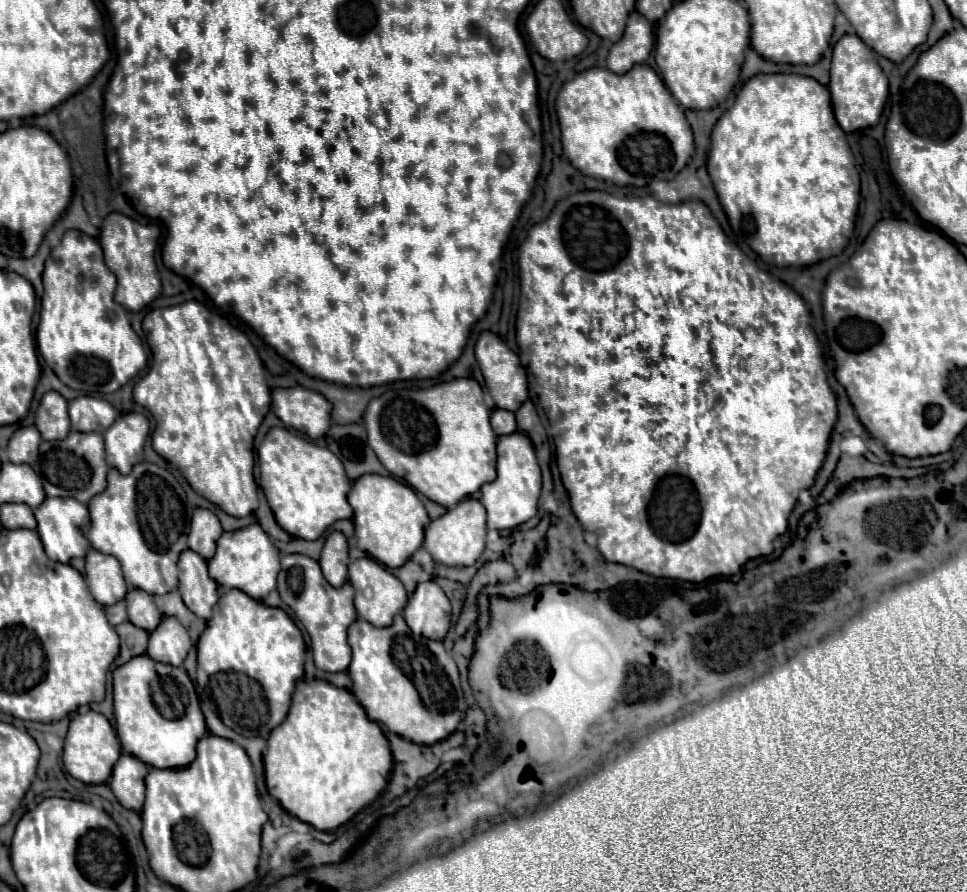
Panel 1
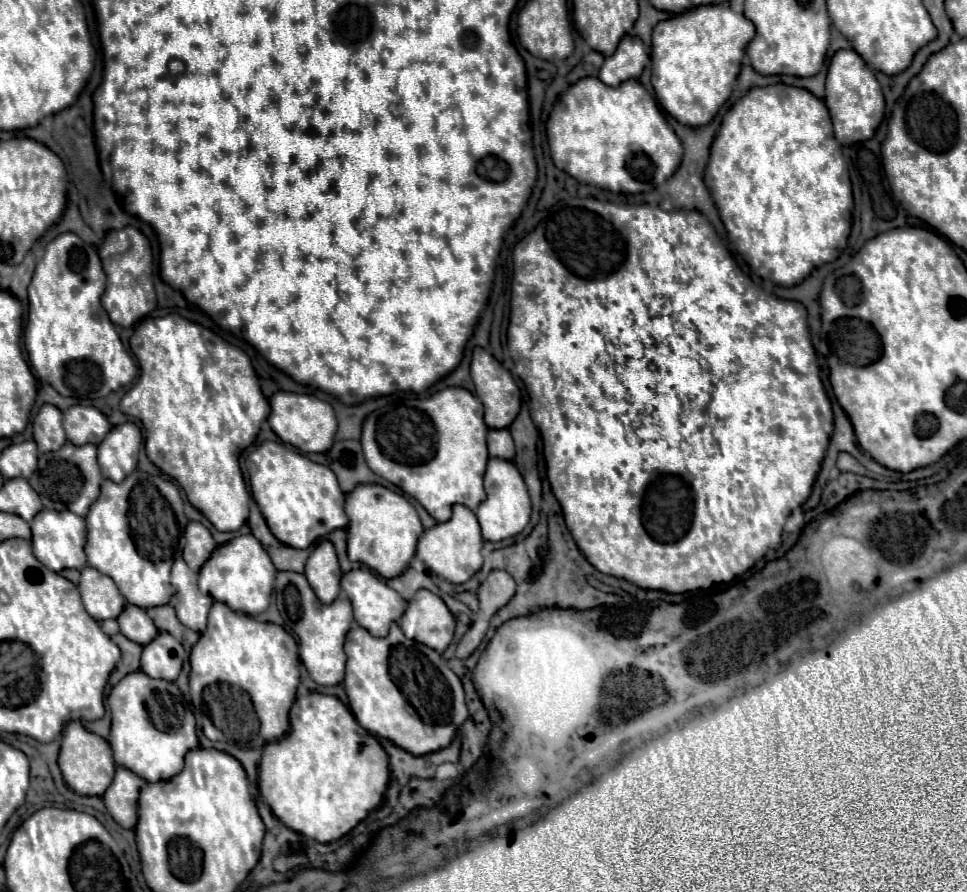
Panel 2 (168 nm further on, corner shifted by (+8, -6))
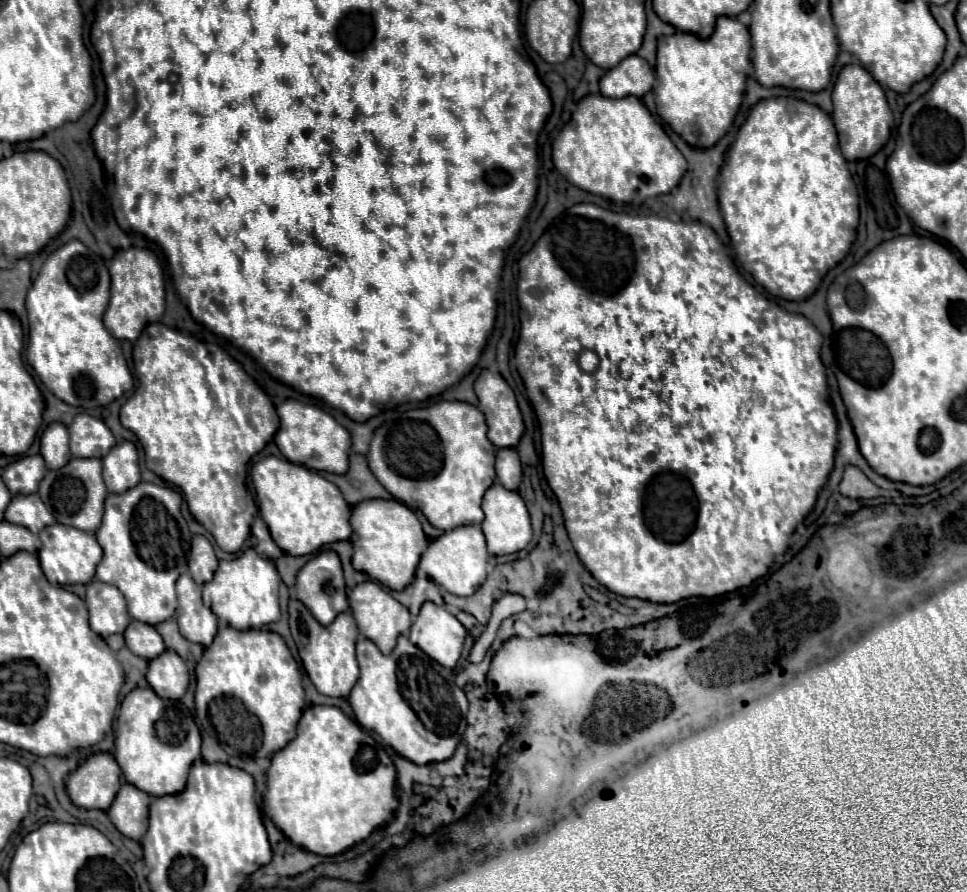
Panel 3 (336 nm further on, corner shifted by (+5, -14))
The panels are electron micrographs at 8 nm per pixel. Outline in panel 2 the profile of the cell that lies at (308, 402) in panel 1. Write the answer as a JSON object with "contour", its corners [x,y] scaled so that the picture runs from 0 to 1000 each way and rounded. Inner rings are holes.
{"contour":[[[287,438],[279,445],[279,467],[277,474],[281,483],[294,494],[300,497],[302,501],[314,506],[314,508],[333,508],[339,506],[345,497],[345,485],[347,485],[347,467],[343,456],[325,445],[325,443],[312,443],[312,441],[296,441]]]}

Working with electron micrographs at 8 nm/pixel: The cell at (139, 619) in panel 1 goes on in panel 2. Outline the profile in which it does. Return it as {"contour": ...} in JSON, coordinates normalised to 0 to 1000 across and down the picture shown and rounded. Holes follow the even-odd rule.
{"contour":[[[134,676],[122,689],[122,698],[124,698],[124,710],[145,723],[155,721],[163,712],[163,705],[161,705],[159,696],[153,692],[153,687]]]}

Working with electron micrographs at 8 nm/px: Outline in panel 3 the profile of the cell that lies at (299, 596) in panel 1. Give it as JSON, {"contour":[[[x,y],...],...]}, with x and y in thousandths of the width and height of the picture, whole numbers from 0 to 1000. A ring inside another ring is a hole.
{"contour":[[[301,672],[299,701],[301,701],[301,710],[307,721],[313,748],[320,761],[324,763],[324,768],[328,770],[328,775],[340,781],[359,781],[363,777],[363,770],[371,761],[371,748],[367,739],[367,719],[369,719],[371,705],[365,689],[361,685],[353,687],[342,701],[334,703],[324,694],[324,689],[317,685],[317,680],[311,674]]]}

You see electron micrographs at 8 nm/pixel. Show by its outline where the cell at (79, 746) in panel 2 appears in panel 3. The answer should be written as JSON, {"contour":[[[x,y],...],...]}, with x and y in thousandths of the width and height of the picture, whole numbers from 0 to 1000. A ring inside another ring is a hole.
{"contour":[[[115,844],[94,846],[69,871],[69,889],[80,905],[111,909],[125,882],[125,864]]]}

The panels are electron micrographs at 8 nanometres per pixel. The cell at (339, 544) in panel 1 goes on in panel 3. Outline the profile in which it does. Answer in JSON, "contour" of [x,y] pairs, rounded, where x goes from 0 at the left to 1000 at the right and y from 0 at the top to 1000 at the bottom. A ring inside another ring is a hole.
{"contour":[[[346,618],[328,620],[324,627],[320,627],[309,638],[307,651],[305,651],[305,672],[309,672],[311,676],[317,676],[317,683],[322,685],[322,689],[326,689],[326,694],[330,694],[330,698],[334,698],[334,701],[342,698],[346,694],[346,689],[361,683],[355,638],[353,638],[351,622]]]}

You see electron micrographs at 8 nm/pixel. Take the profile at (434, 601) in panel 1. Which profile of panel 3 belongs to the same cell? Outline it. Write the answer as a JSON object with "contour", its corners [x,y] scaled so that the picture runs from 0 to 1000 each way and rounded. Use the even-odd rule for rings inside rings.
{"contour":[[[437,676],[423,716],[454,746],[468,750],[479,732],[483,705],[459,679]]]}

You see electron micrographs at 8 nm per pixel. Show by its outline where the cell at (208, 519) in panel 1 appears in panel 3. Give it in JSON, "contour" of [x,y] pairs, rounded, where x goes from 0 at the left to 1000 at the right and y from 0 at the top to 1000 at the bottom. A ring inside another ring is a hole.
{"contour":[[[210,600],[200,602],[198,620],[195,620],[195,642],[198,642],[198,647],[202,649],[202,654],[210,656],[210,654],[220,649],[222,640],[224,640],[224,624],[220,620],[218,609]]]}

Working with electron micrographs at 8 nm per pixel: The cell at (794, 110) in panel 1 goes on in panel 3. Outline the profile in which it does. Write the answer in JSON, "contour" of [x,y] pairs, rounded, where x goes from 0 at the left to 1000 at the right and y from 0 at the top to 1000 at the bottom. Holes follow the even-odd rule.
{"contour":[[[799,109],[799,111],[789,111],[785,113],[772,136],[768,138],[768,142],[762,149],[762,156],[758,158],[756,167],[752,169],[752,178],[750,185],[744,194],[744,232],[752,252],[752,261],[756,266],[756,272],[760,277],[762,284],[762,293],[766,295],[766,299],[779,308],[781,317],[785,317],[787,322],[791,322],[797,331],[801,333],[810,333],[816,337],[828,337],[835,335],[843,328],[845,320],[849,317],[851,308],[863,299],[868,293],[872,293],[872,288],[876,286],[880,272],[884,270],[884,259],[886,259],[886,250],[888,250],[888,234],[886,234],[886,212],[884,205],[880,201],[880,194],[876,189],[876,180],[872,178],[870,169],[868,169],[868,158],[866,158],[866,147],[863,140],[859,136],[859,131],[845,118],[820,111],[820,109]]]}

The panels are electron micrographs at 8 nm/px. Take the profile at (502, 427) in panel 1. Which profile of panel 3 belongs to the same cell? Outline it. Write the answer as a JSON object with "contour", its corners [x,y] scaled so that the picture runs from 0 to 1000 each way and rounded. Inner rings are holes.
{"contour":[[[514,503],[514,541],[524,546],[526,550],[535,550],[539,541],[539,517],[533,503]]]}

